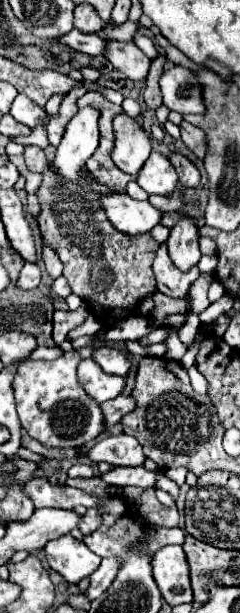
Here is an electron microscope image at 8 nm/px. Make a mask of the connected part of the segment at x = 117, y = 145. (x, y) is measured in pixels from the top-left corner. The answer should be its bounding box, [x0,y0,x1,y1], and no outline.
[112,111,152,177]

